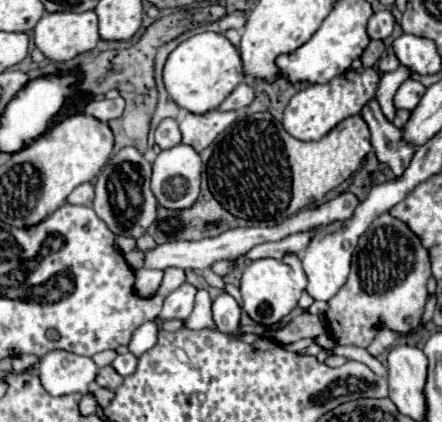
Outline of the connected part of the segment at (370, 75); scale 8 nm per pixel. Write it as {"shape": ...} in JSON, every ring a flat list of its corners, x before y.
{"shape":[[373,67,357,73,349,69,347,73,333,77,329,83,323,85,309,85,307,89,293,95,285,113,283,113,283,127,285,131,299,139,299,141,319,141,325,133,329,133,337,123,351,115,359,115,361,109,375,97,379,85,379,71]]}

